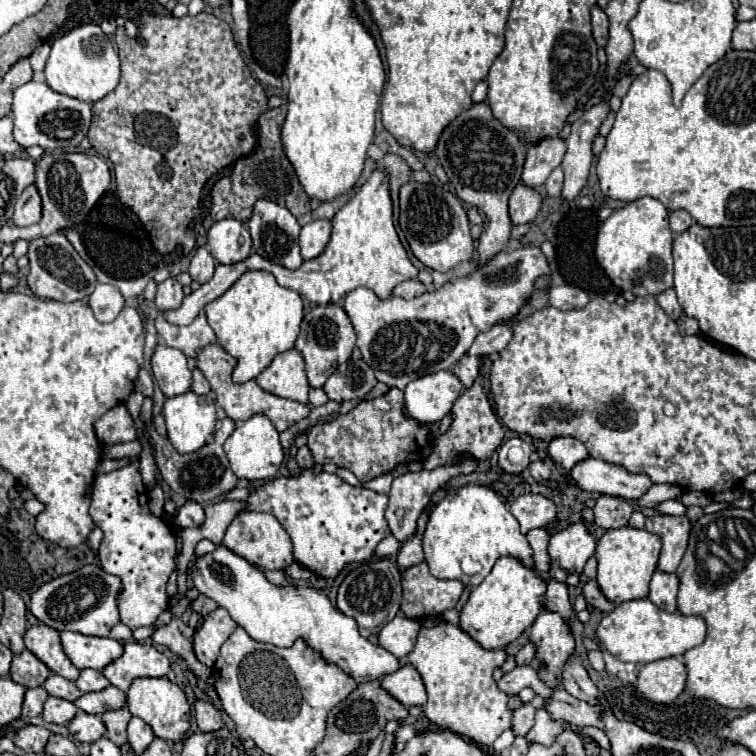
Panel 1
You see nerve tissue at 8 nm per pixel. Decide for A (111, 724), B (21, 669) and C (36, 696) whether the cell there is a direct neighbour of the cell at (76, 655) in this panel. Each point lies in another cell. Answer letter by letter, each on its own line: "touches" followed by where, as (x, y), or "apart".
A: apart
B: apart
C: apart

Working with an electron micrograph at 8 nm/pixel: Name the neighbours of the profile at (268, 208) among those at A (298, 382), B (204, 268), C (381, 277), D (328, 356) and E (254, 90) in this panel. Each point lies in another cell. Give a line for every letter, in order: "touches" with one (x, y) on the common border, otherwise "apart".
A: apart
B: apart
C: touches (276, 262)
D: apart
E: apart

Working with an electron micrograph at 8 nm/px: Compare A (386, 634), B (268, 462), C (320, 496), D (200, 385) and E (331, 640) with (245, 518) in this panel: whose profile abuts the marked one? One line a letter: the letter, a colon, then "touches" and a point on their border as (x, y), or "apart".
A: apart
B: apart
C: touches (279, 524)
D: apart
E: touches (237, 554)

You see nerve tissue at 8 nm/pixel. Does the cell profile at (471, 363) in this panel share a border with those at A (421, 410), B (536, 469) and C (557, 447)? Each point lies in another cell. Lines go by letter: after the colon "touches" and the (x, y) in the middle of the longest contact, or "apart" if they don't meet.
A: touches (458, 378)
B: apart
C: apart

